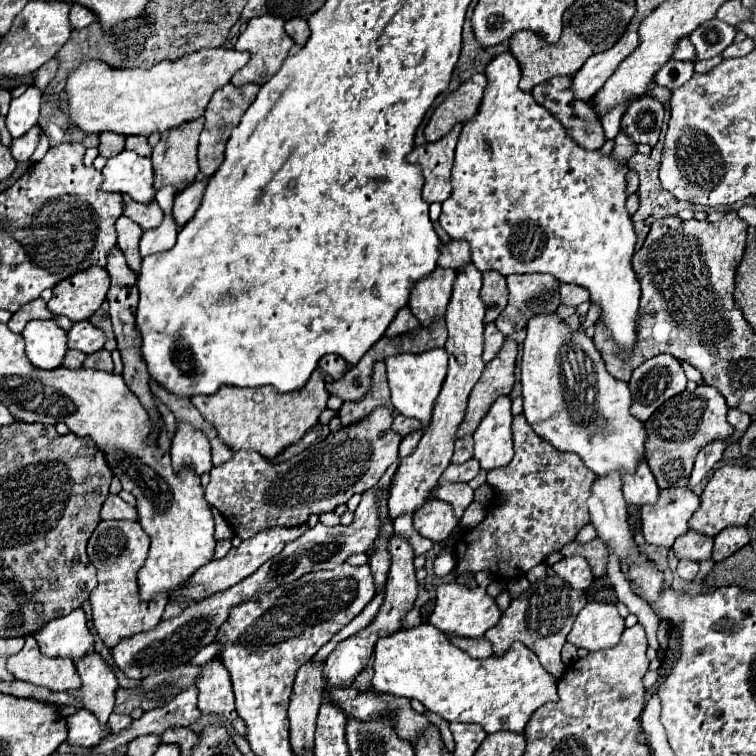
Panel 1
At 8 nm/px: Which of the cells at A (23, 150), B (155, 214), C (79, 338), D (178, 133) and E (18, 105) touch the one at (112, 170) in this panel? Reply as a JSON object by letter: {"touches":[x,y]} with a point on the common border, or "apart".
{"A":"apart","B":{"touches":[140,202]},"C":"apart","D":{"touches":[153,173]},"E":"apart"}

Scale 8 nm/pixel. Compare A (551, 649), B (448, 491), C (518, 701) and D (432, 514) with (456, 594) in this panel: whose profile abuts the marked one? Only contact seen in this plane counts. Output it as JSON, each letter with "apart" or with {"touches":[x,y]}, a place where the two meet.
{"A":{"touches":[493,625]},"B":"apart","C":{"touches":[439,629]},"D":"apart"}

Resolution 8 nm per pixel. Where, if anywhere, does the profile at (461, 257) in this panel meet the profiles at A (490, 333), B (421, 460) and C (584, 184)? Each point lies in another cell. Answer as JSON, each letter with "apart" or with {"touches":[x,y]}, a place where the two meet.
{"A":"apart","B":{"touches":[464,266]},"C":{"touches":[468,243]}}

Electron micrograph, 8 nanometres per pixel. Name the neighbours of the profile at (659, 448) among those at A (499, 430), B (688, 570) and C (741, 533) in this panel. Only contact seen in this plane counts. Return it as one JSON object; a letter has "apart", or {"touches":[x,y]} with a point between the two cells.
{"A":"apart","B":"apart","C":"apart"}

